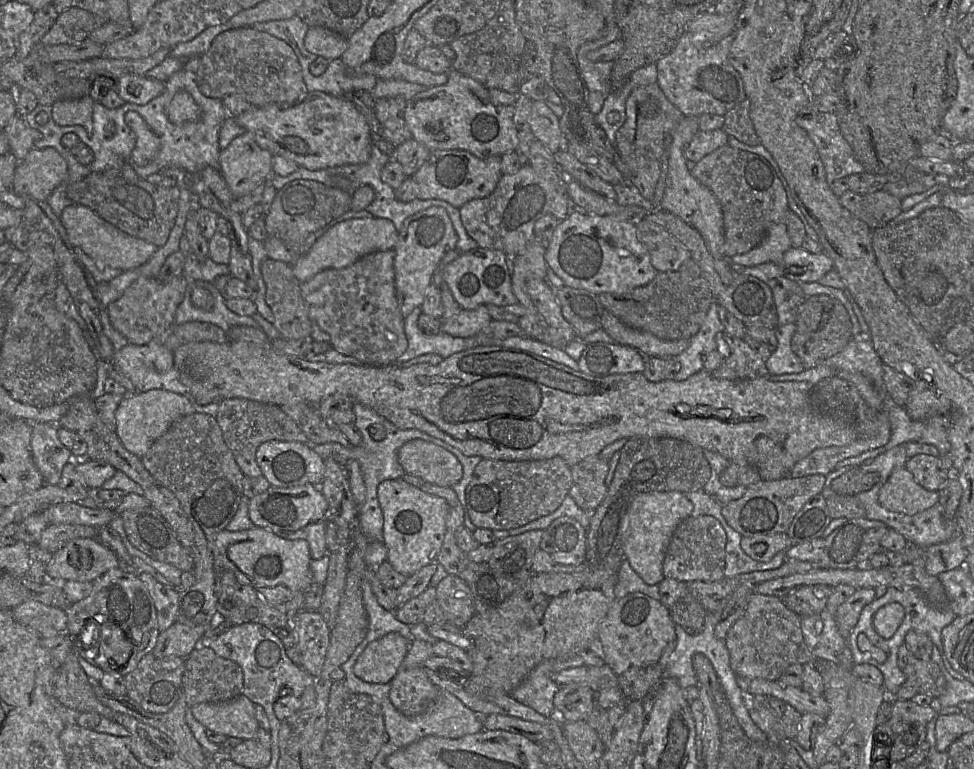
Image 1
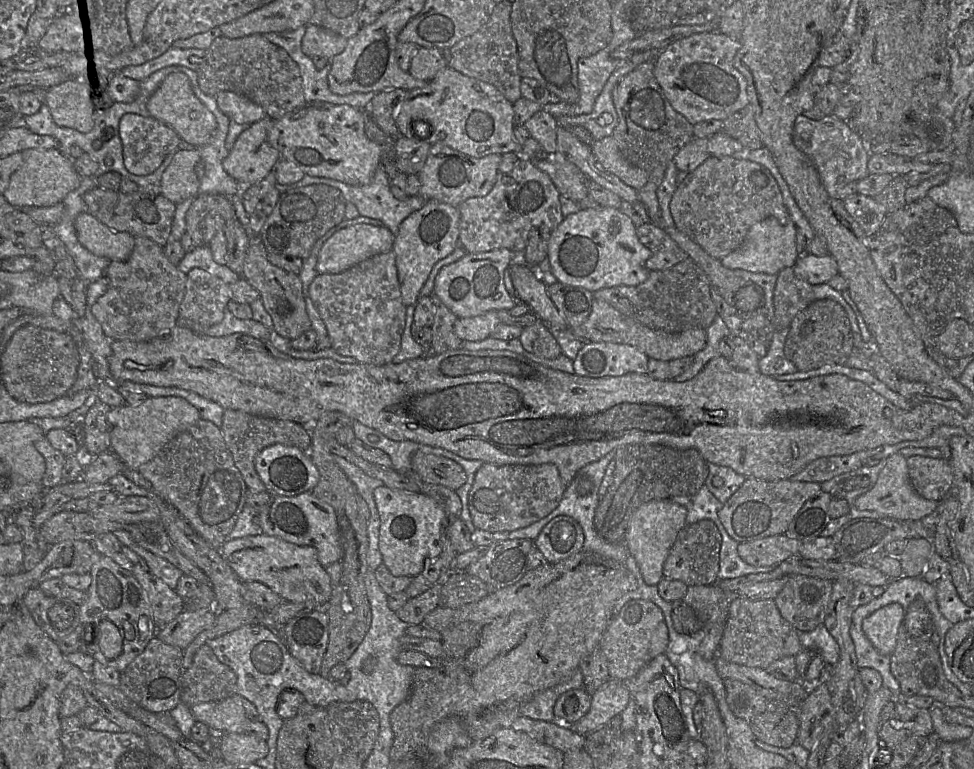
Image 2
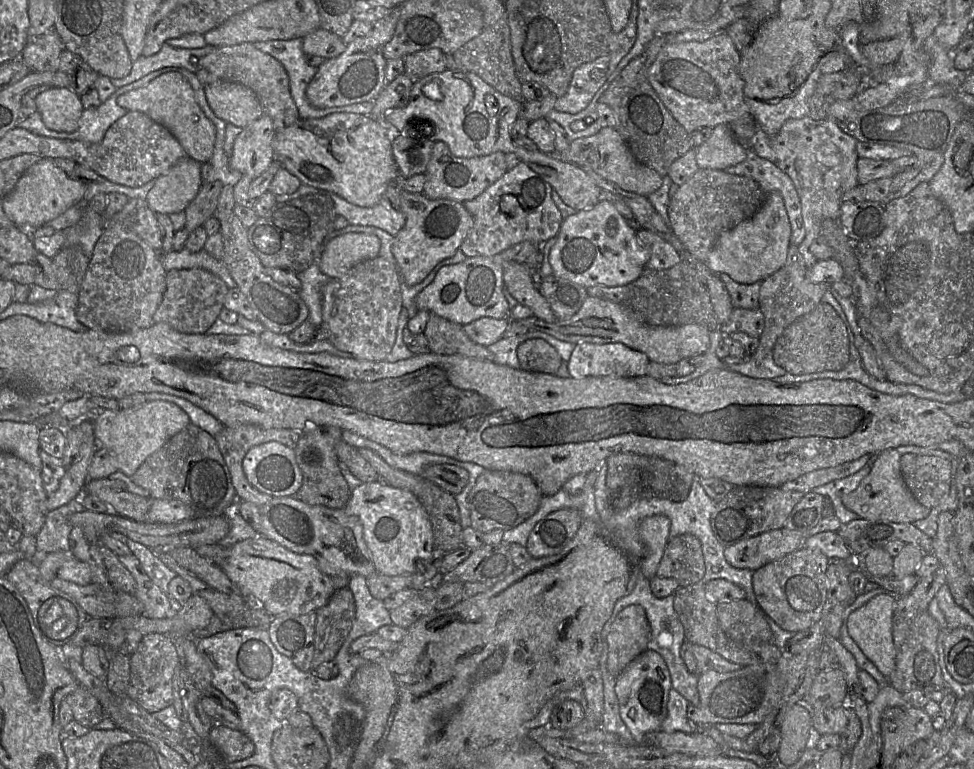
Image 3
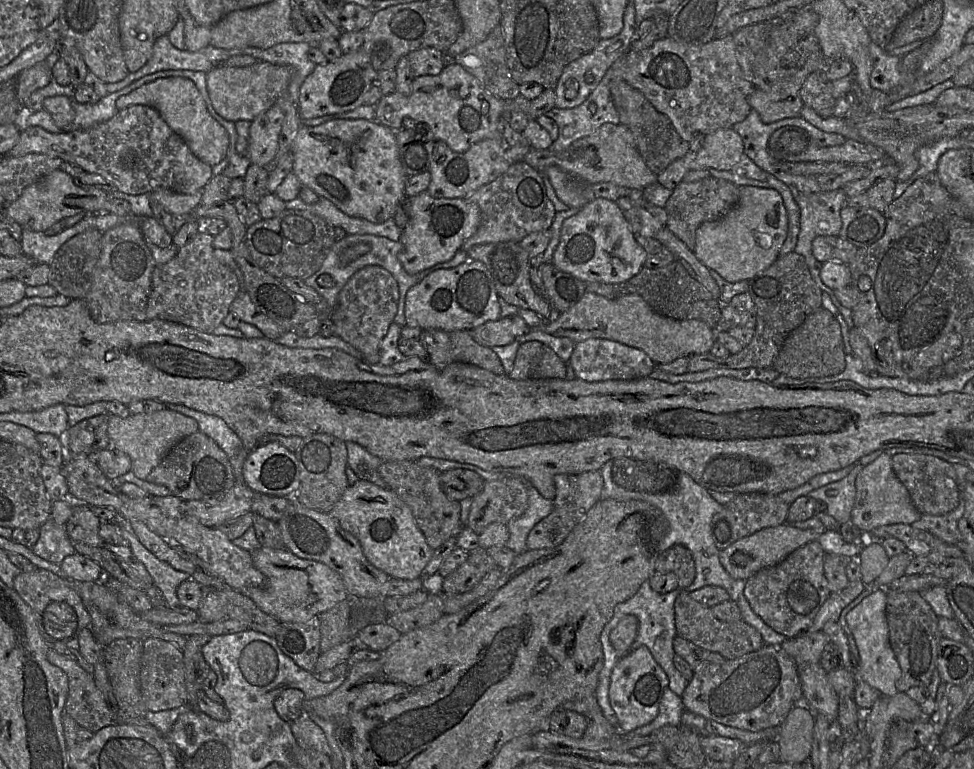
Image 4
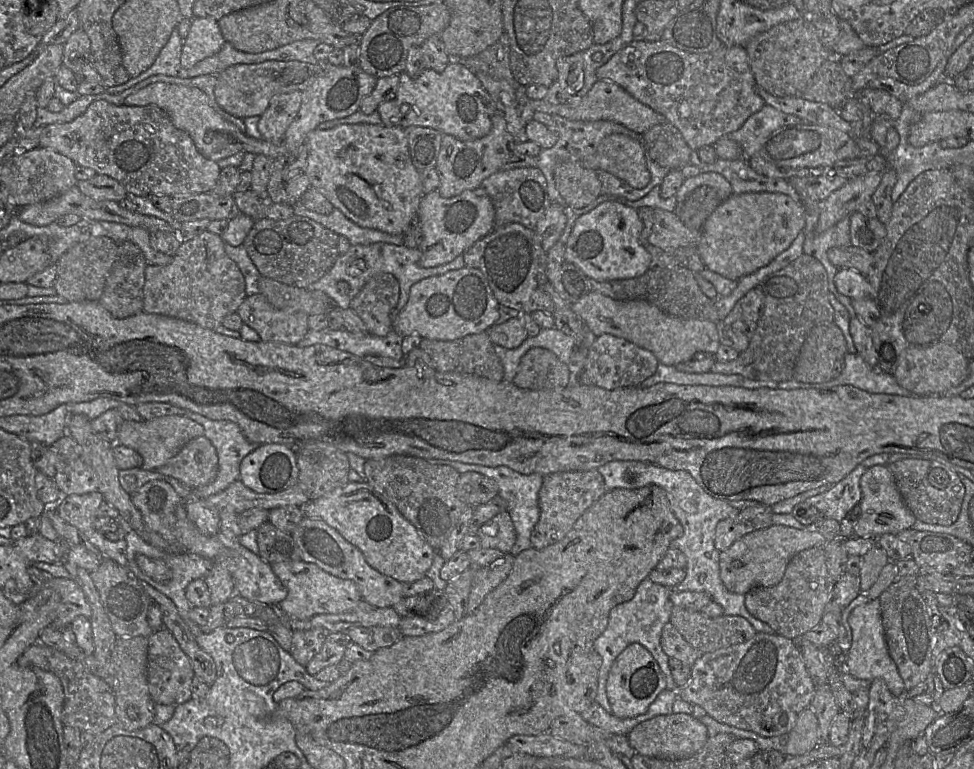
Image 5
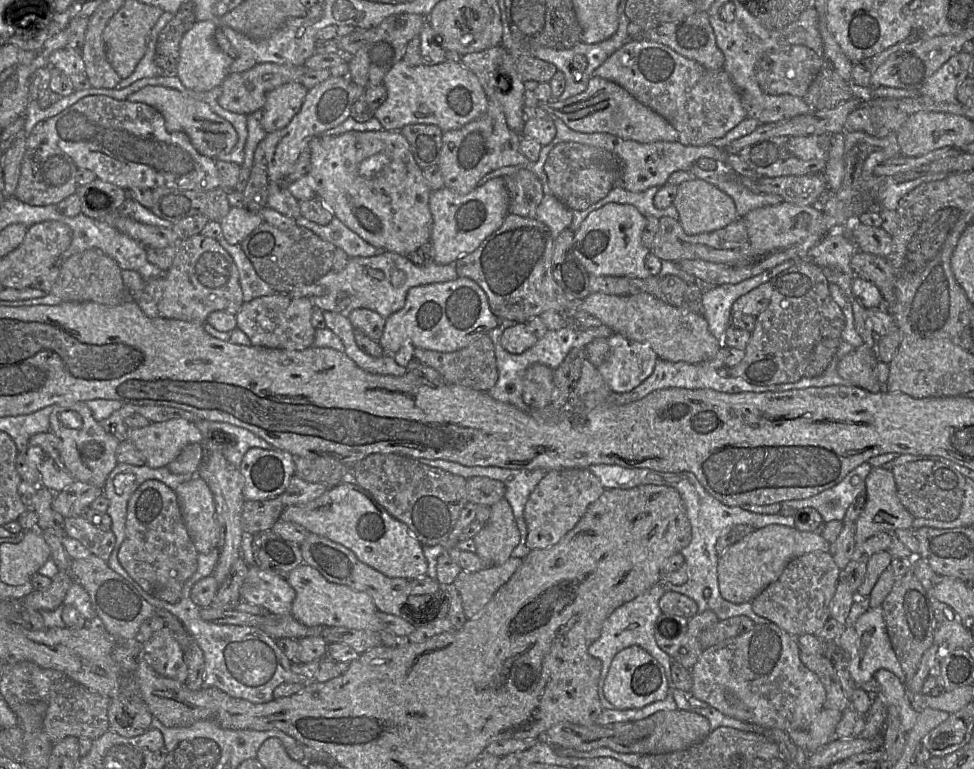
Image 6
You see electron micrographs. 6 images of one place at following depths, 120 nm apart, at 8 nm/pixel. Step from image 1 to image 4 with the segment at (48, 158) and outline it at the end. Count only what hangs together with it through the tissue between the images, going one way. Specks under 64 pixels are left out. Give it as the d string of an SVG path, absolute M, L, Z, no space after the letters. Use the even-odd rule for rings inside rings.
M60 168L28 186L14 202L6 204L7 215L23 229L44 232L53 224L78 213L101 214L110 212L111 199L108 192L95 187L81 187Z

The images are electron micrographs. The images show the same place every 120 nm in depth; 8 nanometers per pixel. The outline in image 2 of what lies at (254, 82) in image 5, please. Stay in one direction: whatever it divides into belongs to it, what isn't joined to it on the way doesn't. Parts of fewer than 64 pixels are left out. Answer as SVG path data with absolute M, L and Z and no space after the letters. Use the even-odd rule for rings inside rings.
M220 91L215 97L219 109L239 124L253 124L267 117L262 106L233 91Z

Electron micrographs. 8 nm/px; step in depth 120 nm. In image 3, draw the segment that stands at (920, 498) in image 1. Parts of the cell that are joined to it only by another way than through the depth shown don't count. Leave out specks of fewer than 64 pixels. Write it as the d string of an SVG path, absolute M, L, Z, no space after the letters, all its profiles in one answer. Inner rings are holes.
M896 449L879 453L870 473L861 481L858 488L843 496L843 504L861 519L884 520L895 523L912 523L926 518L930 508L922 505L907 487L901 472L901 454Z

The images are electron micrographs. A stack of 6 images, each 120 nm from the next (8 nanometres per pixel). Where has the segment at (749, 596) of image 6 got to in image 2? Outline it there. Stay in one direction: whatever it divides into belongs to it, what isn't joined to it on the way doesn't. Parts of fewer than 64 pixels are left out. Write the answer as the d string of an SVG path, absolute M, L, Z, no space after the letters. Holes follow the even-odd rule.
M779 534L738 544L737 552L743 561L752 566L777 565L798 554L801 542Z

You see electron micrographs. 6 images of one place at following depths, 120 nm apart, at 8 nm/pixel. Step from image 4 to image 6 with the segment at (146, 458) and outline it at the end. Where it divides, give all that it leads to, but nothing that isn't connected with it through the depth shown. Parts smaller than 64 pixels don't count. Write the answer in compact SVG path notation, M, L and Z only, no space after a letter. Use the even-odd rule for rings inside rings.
M171 419L129 429L126 440L141 451L147 466L161 468L175 460L187 445L202 443L203 434L188 420Z

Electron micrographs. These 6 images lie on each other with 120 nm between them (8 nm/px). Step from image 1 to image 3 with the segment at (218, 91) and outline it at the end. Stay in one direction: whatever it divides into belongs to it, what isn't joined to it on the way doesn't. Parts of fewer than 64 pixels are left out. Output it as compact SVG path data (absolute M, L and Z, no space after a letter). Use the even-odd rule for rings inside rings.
M244 42L216 47L215 51L199 60L199 70L196 75L205 87L217 81L230 81L253 90L264 114L272 119L276 132L287 128L300 118L285 67L273 56L257 49L254 43Z

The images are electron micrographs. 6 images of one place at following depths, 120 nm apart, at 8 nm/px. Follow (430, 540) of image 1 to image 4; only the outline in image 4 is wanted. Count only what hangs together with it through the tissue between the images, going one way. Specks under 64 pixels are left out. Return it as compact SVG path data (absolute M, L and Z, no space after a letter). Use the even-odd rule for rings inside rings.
M359 479L347 487L328 514L357 538L368 562L388 577L405 580L422 577L434 550L427 544L410 507L395 492Z

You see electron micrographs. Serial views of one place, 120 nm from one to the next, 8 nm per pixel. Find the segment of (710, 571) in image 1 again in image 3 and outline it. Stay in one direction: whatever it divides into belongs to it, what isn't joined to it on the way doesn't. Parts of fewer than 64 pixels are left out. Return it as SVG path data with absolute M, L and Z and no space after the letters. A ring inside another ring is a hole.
M689 533L669 540L656 575L676 579L680 587L700 582L705 575L705 561L700 540Z

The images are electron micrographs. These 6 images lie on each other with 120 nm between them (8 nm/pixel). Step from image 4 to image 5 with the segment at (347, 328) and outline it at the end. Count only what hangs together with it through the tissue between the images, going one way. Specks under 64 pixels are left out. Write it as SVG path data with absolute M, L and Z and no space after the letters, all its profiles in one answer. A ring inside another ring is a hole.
M377 274L352 299L349 308L361 318L369 334L383 337L392 330L392 310L399 294L399 283L392 274Z

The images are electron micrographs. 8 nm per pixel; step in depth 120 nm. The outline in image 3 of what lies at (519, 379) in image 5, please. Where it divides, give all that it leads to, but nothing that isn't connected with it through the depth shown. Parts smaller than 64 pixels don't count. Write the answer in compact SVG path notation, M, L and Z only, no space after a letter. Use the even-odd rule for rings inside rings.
M531 338L517 348L520 368L547 374L555 374L562 364L557 350L541 338Z

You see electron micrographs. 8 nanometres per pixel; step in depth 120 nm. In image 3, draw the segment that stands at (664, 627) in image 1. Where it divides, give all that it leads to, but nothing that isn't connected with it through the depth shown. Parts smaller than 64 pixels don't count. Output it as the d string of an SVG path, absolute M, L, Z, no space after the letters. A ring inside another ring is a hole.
M632 604L622 609L607 636L607 668L616 678L648 649L651 629L642 606Z

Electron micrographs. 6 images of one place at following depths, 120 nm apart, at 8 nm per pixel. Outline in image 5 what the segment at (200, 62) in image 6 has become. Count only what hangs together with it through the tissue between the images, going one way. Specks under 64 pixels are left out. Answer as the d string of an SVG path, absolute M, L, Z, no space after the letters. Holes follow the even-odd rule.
M194 17L183 41L180 63L191 68L207 57L218 53L225 43L218 21L213 17Z

